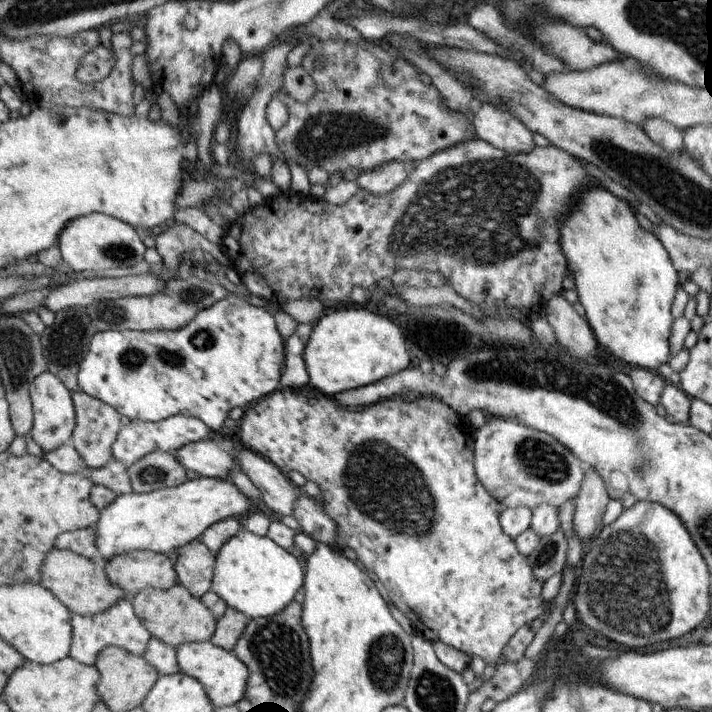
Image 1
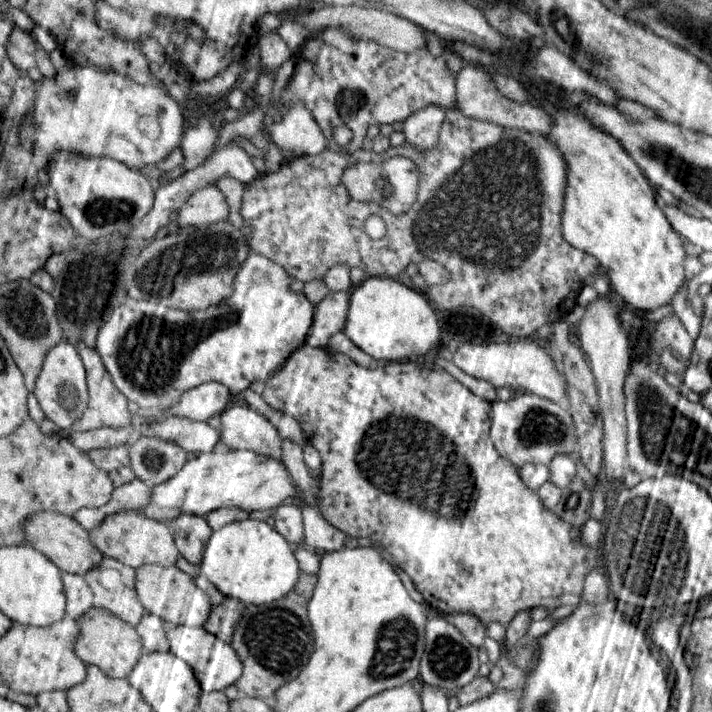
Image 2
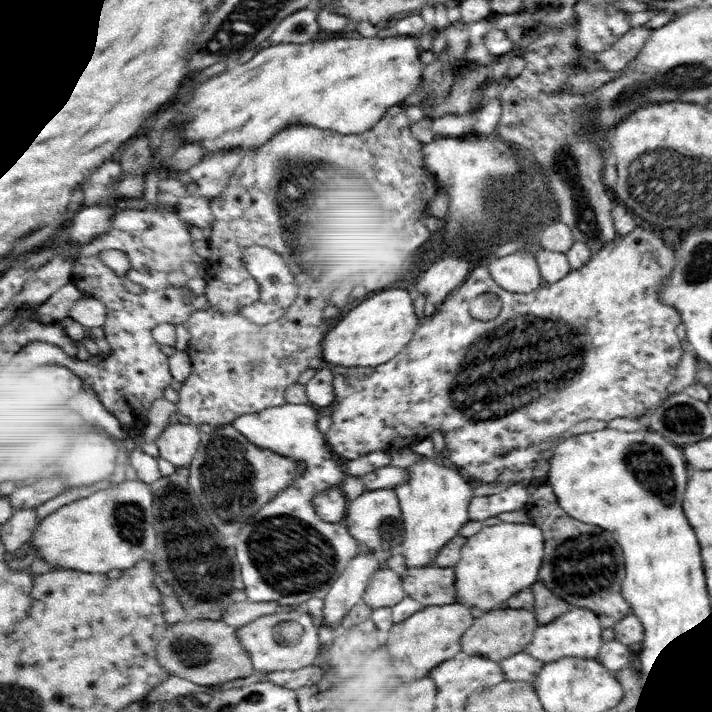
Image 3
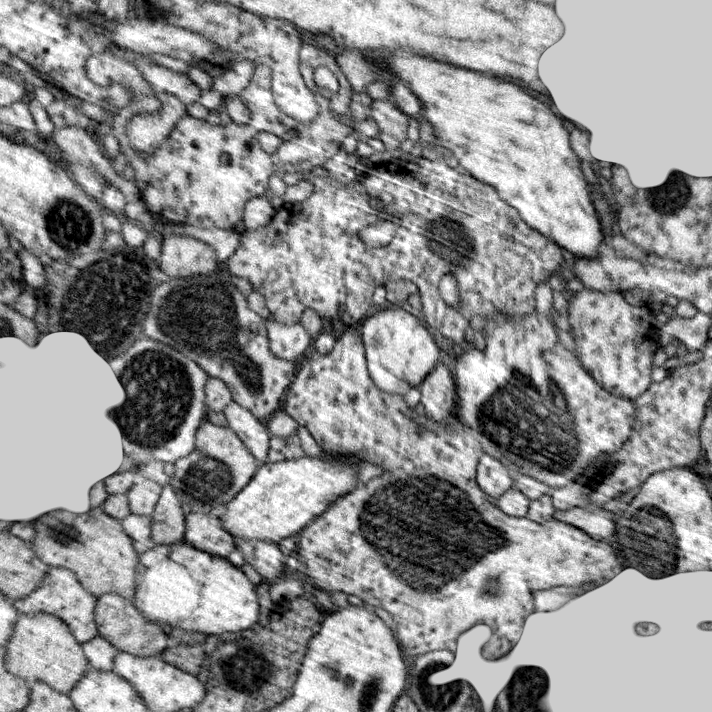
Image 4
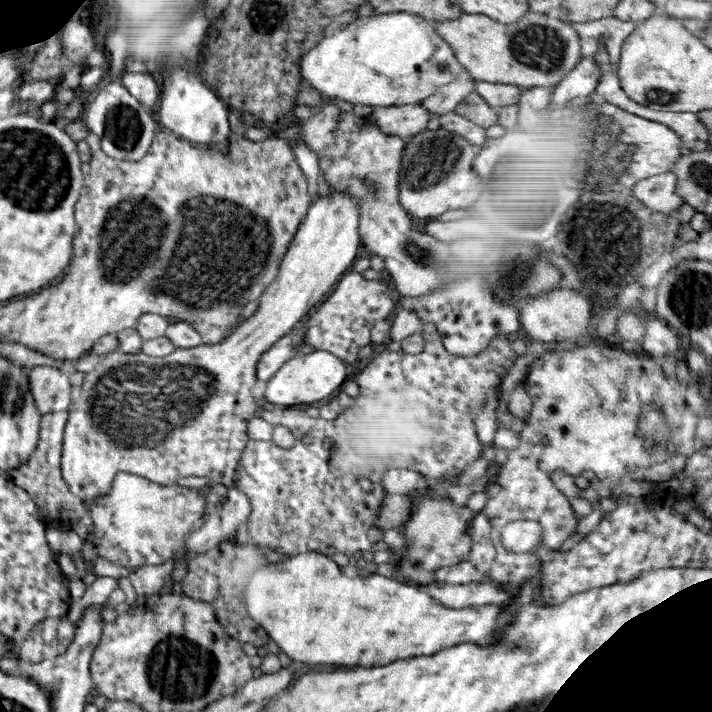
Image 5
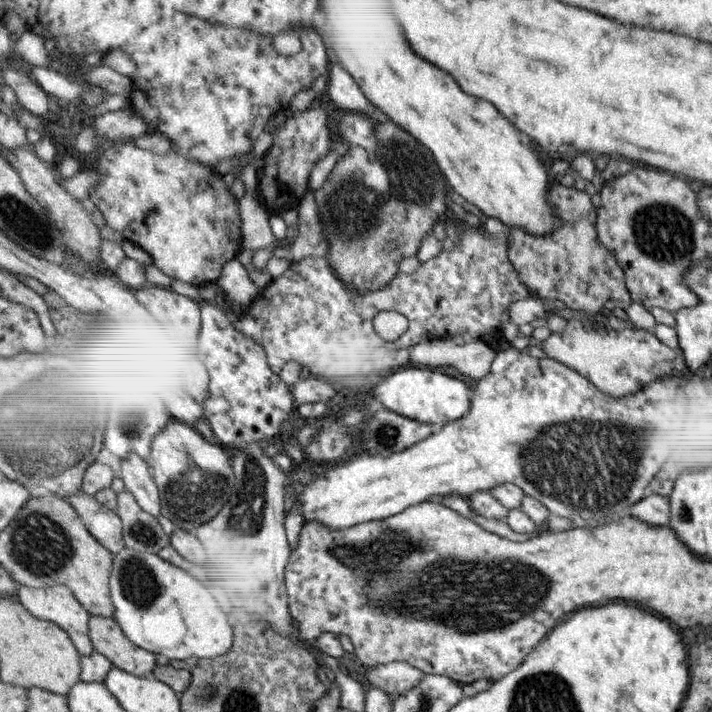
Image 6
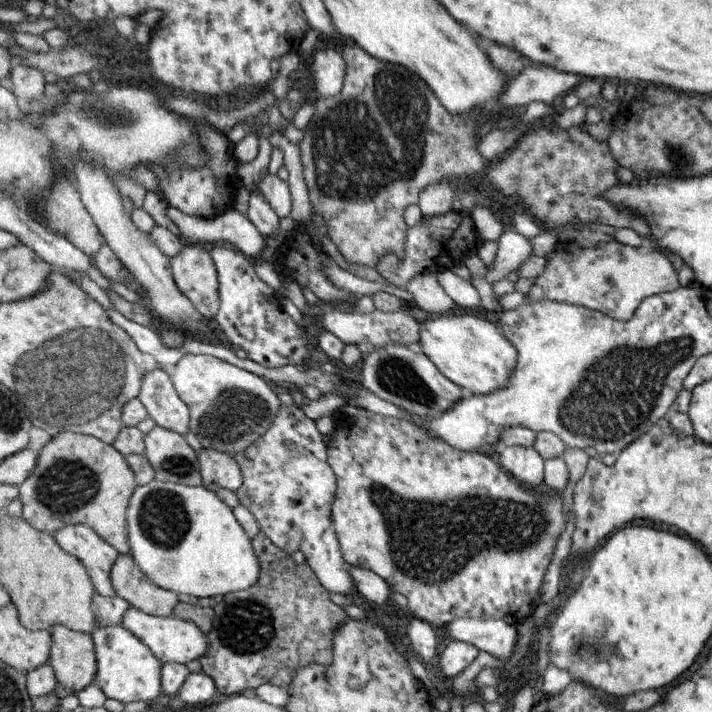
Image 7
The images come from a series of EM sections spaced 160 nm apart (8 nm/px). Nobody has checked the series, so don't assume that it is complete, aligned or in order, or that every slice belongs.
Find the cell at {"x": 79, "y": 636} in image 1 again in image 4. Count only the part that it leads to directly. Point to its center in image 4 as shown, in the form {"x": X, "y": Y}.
{"x": 60, "y": 593}

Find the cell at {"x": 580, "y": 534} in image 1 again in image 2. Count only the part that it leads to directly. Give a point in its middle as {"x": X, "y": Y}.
{"x": 602, "y": 339}

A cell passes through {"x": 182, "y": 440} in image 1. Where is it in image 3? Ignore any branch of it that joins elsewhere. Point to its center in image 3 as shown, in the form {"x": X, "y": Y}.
{"x": 331, "y": 503}

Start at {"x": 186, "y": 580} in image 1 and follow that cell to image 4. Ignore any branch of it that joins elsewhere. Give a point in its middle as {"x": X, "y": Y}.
{"x": 170, "y": 525}

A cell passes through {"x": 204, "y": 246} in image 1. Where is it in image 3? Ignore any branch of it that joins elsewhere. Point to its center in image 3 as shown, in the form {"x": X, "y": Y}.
{"x": 176, "y": 446}

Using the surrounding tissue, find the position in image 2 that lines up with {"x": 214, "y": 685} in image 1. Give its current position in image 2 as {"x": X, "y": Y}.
{"x": 216, "y": 674}

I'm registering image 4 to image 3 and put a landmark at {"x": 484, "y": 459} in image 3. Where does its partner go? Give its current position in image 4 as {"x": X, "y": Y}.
{"x": 322, "y": 538}

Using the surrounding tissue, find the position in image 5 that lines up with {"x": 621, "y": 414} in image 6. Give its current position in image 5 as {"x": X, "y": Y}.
{"x": 118, "y": 479}

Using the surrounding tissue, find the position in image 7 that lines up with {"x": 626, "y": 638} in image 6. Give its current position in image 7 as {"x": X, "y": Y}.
{"x": 648, "y": 570}

